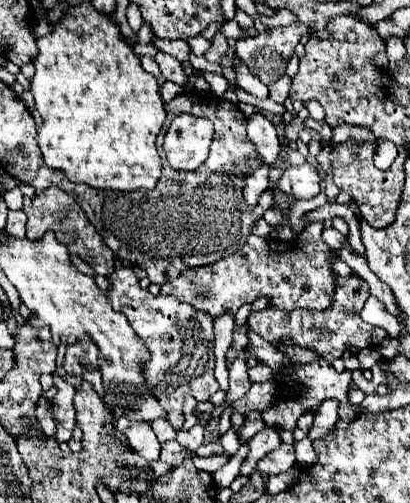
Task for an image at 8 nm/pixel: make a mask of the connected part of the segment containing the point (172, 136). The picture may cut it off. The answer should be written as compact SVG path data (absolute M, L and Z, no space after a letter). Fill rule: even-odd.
M178 114L164 136L164 152L178 172L192 172L208 158L214 138L212 122L192 114Z

